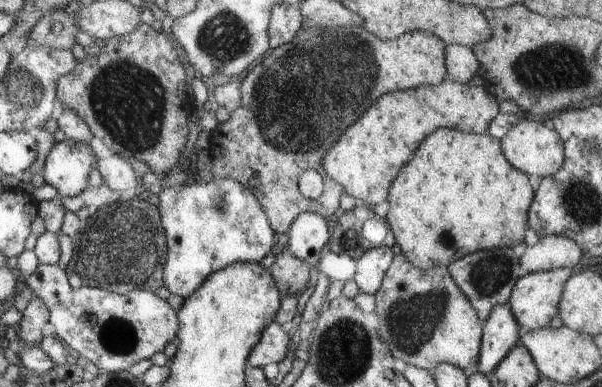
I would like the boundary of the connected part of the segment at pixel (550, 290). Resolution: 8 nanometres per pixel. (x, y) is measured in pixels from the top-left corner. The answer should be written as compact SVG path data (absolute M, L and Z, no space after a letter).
M558 268L552 271L527 273L515 282L507 304L511 307L522 332L535 331L549 327L551 320L558 313L558 304L567 280L576 272L576 268Z

